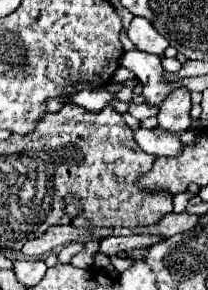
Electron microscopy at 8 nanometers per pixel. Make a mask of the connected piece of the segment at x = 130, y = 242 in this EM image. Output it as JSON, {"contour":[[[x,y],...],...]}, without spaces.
{"contour":[[[109,236],[109,238],[103,238],[103,242],[99,242],[99,252],[113,258],[117,256],[119,252],[127,252],[127,250],[133,250],[133,248],[143,248],[143,246],[153,246],[155,242],[159,242],[163,238],[159,236]]]}

